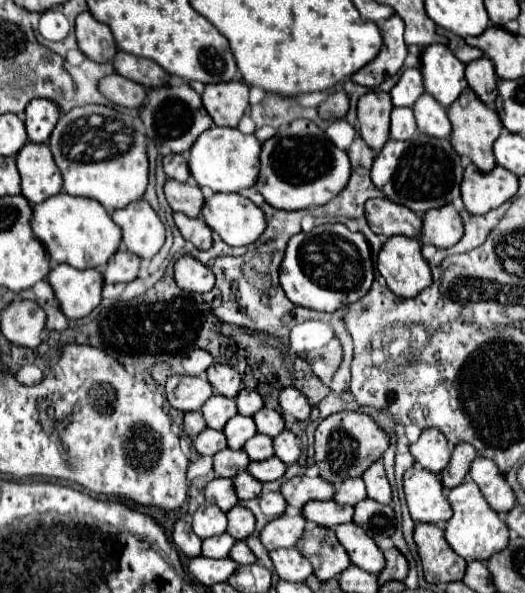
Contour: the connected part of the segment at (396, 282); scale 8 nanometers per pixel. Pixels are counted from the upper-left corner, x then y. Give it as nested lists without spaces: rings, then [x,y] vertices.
[[[393,236],[387,238],[383,244],[379,256],[377,256],[377,270],[387,282],[387,288],[401,298],[413,298],[421,290],[425,290],[431,284],[431,270],[425,258],[421,256],[421,244],[415,238],[405,238],[405,236]]]

